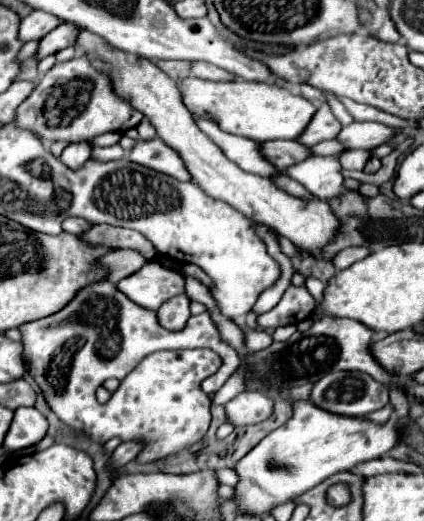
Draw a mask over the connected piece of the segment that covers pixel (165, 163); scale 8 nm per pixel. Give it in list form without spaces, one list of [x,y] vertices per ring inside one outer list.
[[[155,137],[151,141],[137,141],[137,145],[131,151],[131,157],[139,165],[151,167],[151,169],[161,171],[171,177],[179,177],[181,181],[189,181],[189,173],[183,165],[181,157],[171,147],[167,147],[159,137]]]

